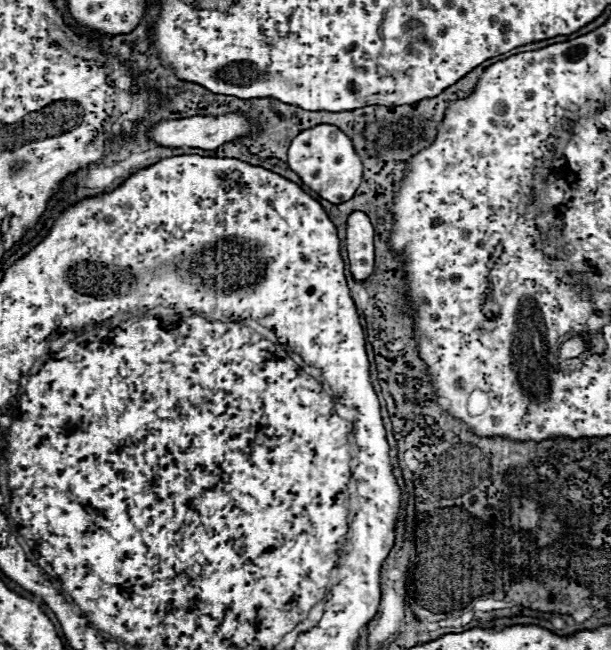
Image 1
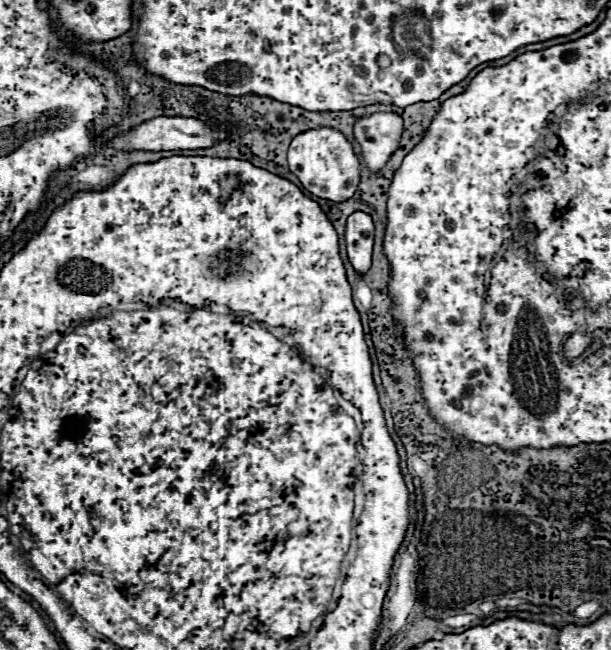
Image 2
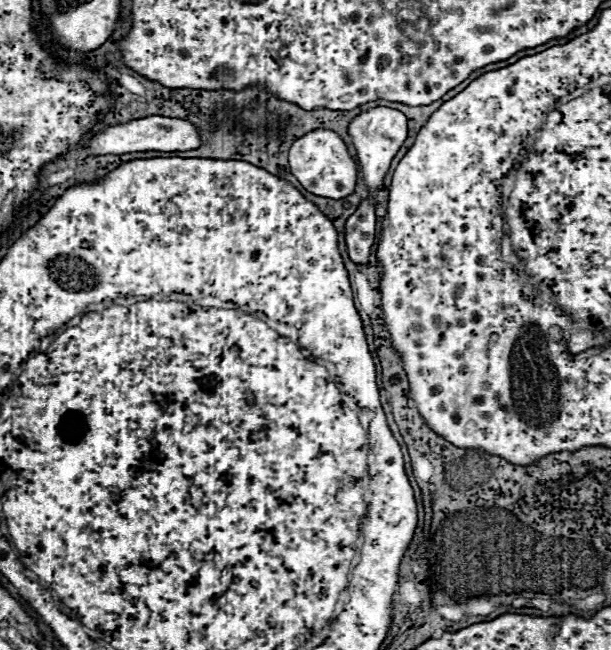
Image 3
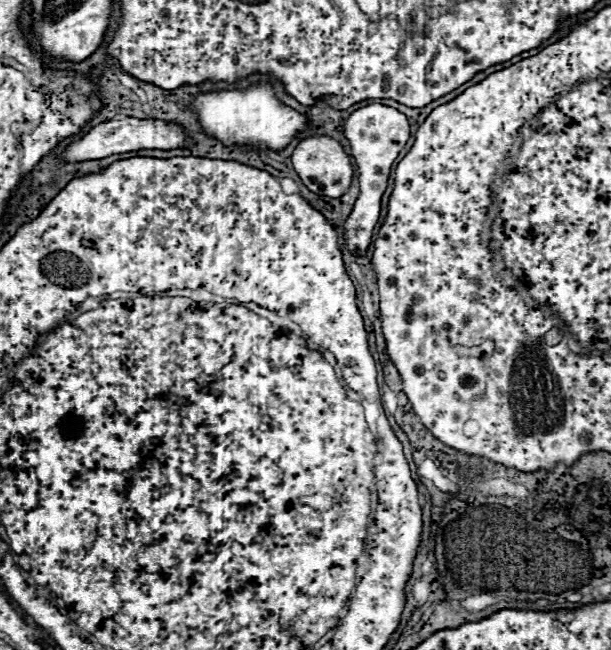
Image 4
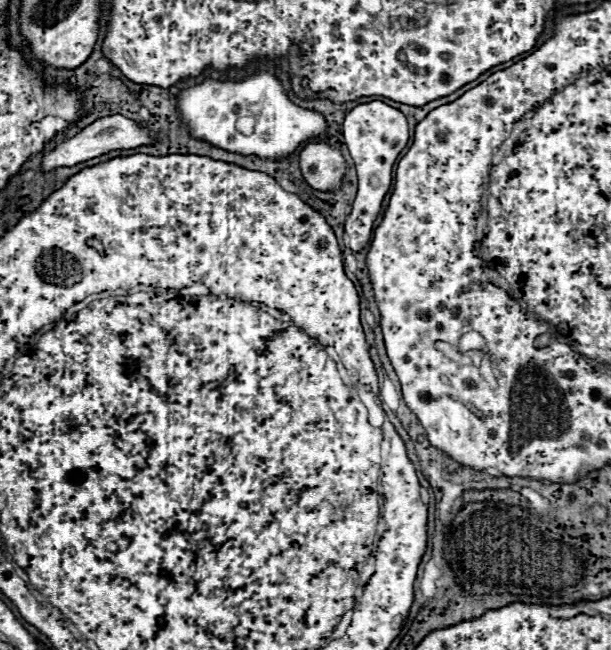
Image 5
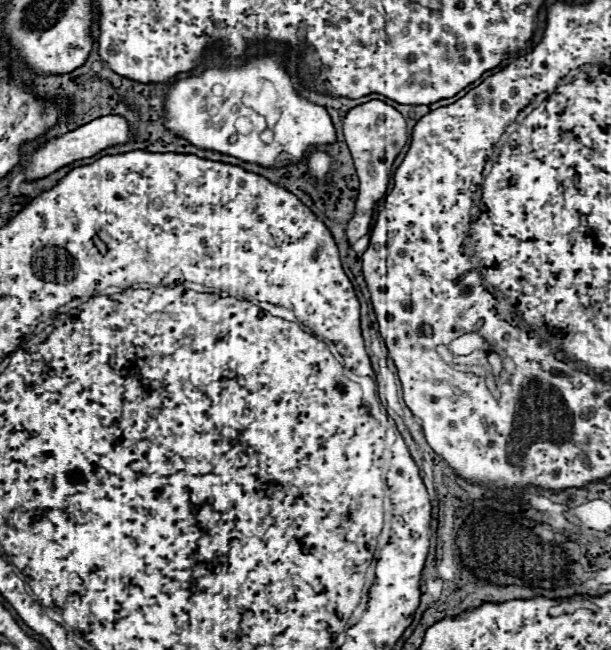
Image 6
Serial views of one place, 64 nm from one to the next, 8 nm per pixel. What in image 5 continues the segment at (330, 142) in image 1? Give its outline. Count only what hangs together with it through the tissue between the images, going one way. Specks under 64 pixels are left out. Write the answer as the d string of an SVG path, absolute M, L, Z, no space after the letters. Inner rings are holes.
M322 140L304 144L296 158L306 184L320 192L336 192L348 174L348 164L340 148Z

